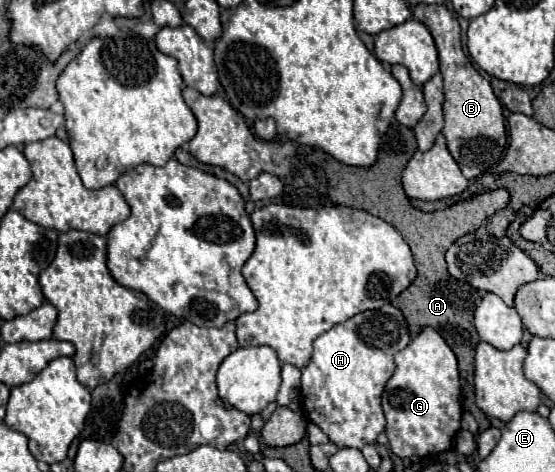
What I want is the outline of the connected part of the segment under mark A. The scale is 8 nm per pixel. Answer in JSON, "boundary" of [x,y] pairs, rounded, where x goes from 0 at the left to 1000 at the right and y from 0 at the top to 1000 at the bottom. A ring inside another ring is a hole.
{"boundary":[[[712,256],[712,261],[705,261],[701,278],[690,290],[679,345],[661,354],[661,358],[629,354],[629,350],[618,350],[593,328],[586,337],[586,328],[582,328],[578,350],[582,354],[589,350],[586,358],[589,358],[589,383],[593,383],[593,422],[607,434],[654,443],[676,460],[686,460],[690,468],[705,472],[726,498],[726,506],[737,515],[744,544],[748,544],[748,557],[751,557],[751,587],[708,642],[726,659],[726,667],[737,684],[741,714],[751,714],[762,693],[780,693],[809,727],[809,735],[816,739],[816,748],[823,752],[823,765],[827,765],[831,824],[834,824],[834,850],[838,850],[834,858],[859,888],[863,905],[881,905],[877,879],[856,854],[856,811],[852,811],[856,739],[863,731],[863,710],[852,693],[852,663],[856,663],[859,642],[867,638],[867,625],[849,604],[823,600],[805,578],[802,532],[827,502],[863,485],[877,460],[910,443],[917,434],[917,409],[910,400],[892,400],[892,405],[859,413],[845,426],[827,426],[827,430],[820,430],[798,447],[762,451],[737,430],[737,422],[726,405],[726,392],[723,392],[723,367],[726,367],[730,350],[737,345],[737,337],[744,333],[748,320],[751,320],[751,294],[748,294],[744,273],[719,265]],[[748,604],[759,612],[759,621],[748,621]]]}

